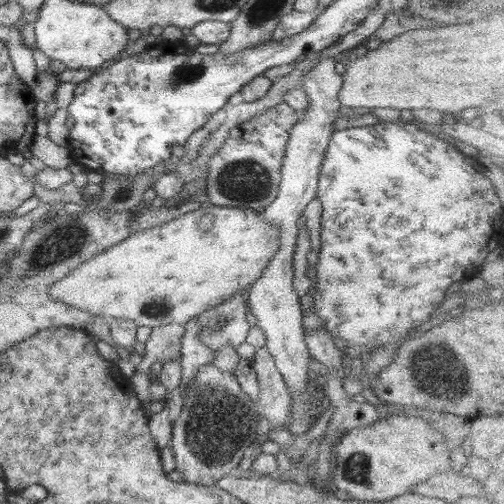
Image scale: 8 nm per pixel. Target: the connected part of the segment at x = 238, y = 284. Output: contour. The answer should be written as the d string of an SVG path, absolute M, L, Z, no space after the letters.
M205 203L200 209L178 216L160 226L136 231L115 246L106 248L86 260L80 268L70 270L70 276L50 287L52 300L84 310L94 317L108 316L130 320L137 327L158 327L166 324L186 325L210 308L215 308L234 293L246 292L262 275L262 269L279 248L276 226L266 223L254 211L216 207Z

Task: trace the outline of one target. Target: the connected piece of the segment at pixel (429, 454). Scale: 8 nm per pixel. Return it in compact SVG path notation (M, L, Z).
M390 414L376 420L367 427L349 427L340 436L334 447L332 481L337 490L345 490L356 501L385 501L408 492L414 492L414 485L426 481L428 477L453 469L450 456L446 458L446 440L442 440L440 432L434 430L423 417Z

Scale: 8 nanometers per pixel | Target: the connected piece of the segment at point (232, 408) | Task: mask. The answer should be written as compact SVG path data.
M206 363L196 369L196 377L186 385L182 397L182 409L172 427L172 452L176 470L183 473L184 482L194 485L206 485L218 482L222 477L236 471L244 451L256 442L256 433L261 431L261 409L258 403L242 391L233 372L224 372L214 363Z

